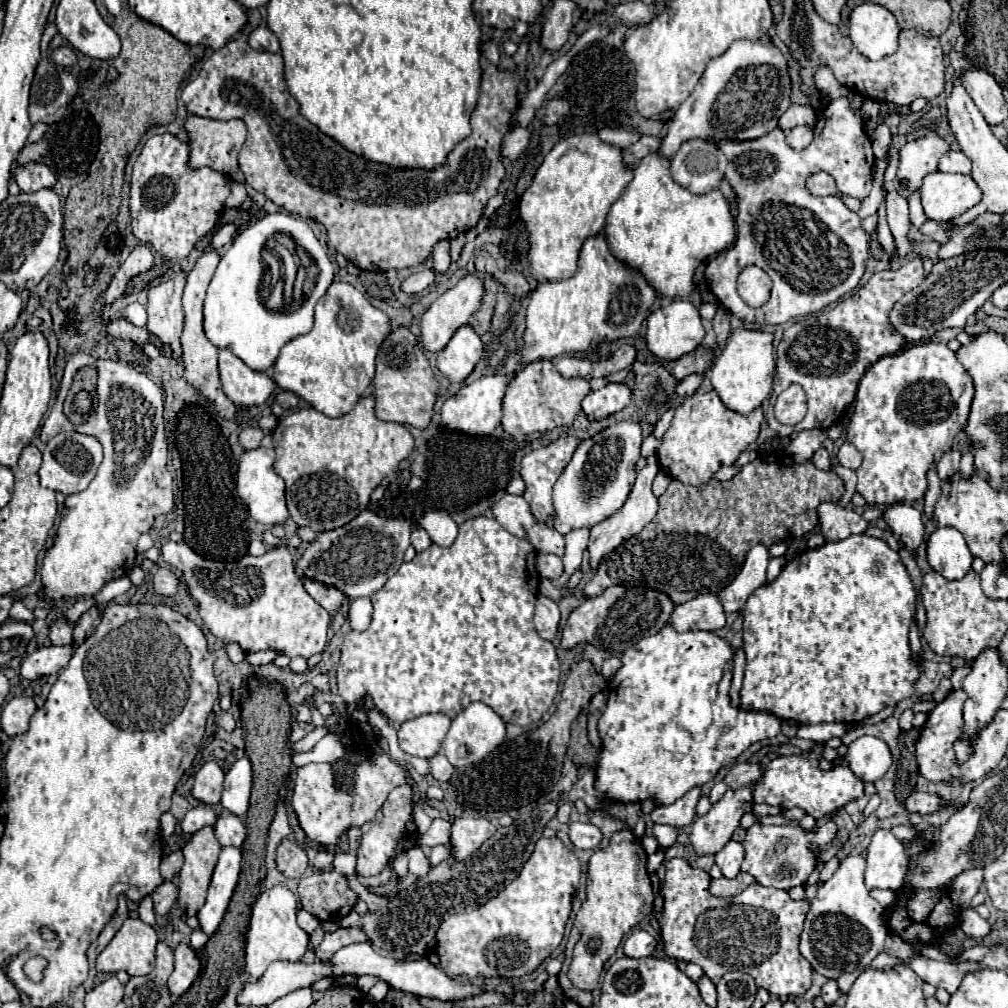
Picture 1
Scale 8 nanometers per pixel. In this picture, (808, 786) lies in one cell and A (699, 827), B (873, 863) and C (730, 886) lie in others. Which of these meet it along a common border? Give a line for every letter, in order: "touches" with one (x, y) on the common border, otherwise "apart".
A: touches (744, 787)
B: apart
C: apart

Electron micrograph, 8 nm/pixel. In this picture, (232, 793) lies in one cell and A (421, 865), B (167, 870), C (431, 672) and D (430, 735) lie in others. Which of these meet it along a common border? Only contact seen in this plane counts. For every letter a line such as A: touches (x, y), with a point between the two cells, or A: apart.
A: apart
B: apart
C: apart
D: apart

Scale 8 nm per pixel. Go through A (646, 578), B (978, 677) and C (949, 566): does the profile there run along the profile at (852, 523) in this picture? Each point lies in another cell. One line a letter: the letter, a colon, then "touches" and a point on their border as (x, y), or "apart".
A: touches (818, 506)
B: apart
C: apart

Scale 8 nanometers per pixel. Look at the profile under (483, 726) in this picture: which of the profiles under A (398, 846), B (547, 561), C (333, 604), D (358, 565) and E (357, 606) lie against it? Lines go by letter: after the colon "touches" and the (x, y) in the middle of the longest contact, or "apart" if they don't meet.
A: apart
B: apart
C: apart
D: apart
E: apart

